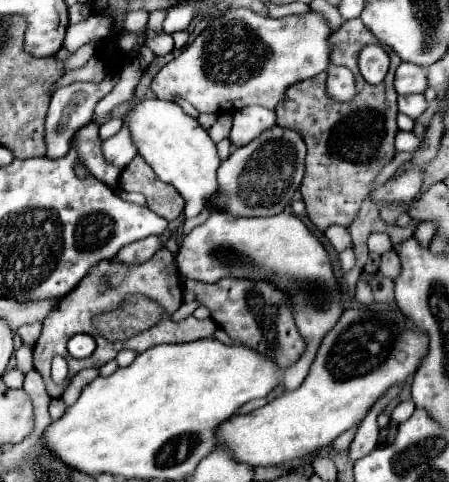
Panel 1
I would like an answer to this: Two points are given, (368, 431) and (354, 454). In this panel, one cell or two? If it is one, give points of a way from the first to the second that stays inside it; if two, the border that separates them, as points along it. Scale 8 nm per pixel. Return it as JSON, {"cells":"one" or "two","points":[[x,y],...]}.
{"cells":"one","points":[[355,449]]}

